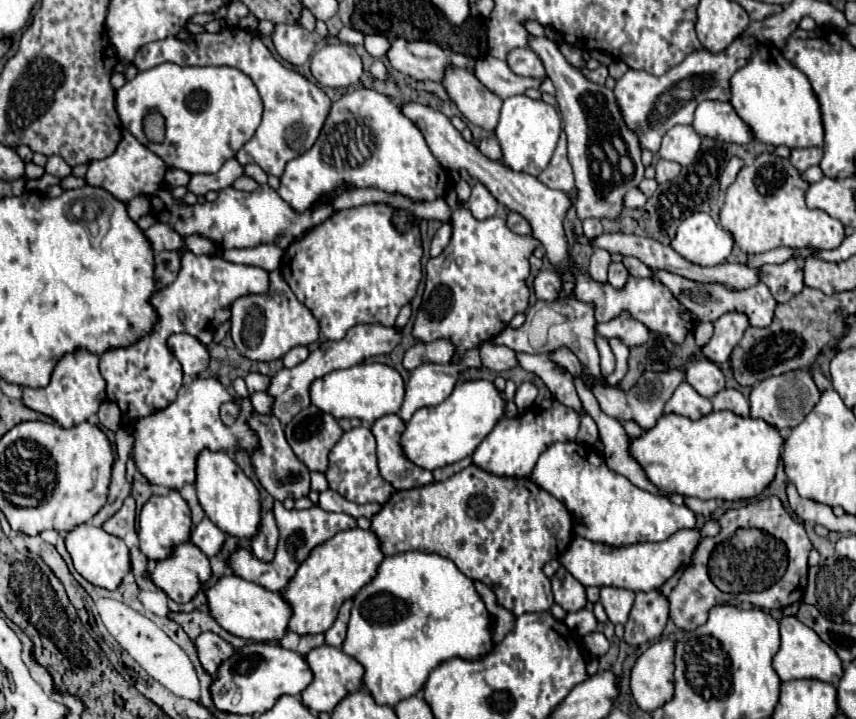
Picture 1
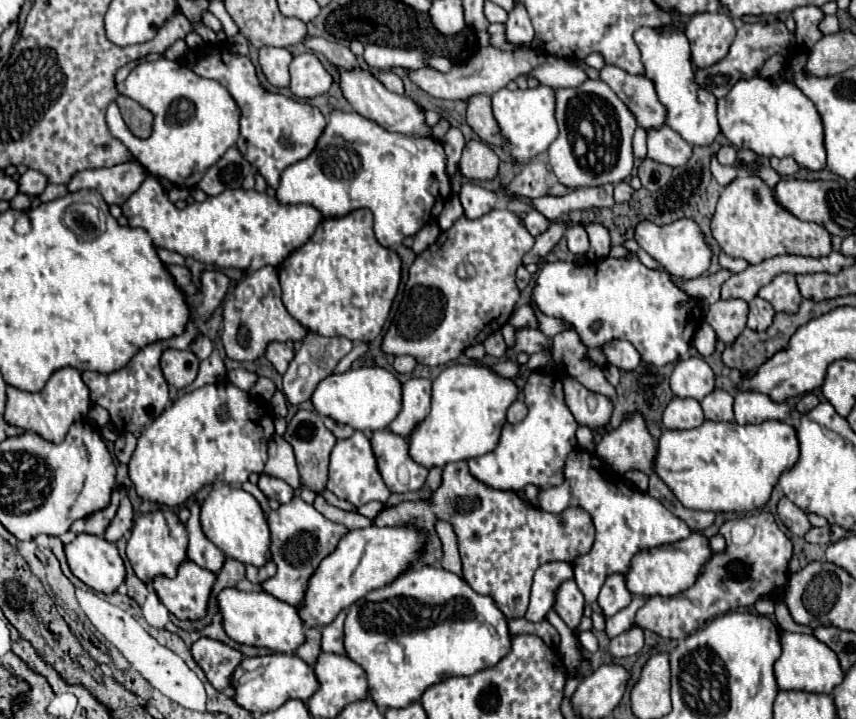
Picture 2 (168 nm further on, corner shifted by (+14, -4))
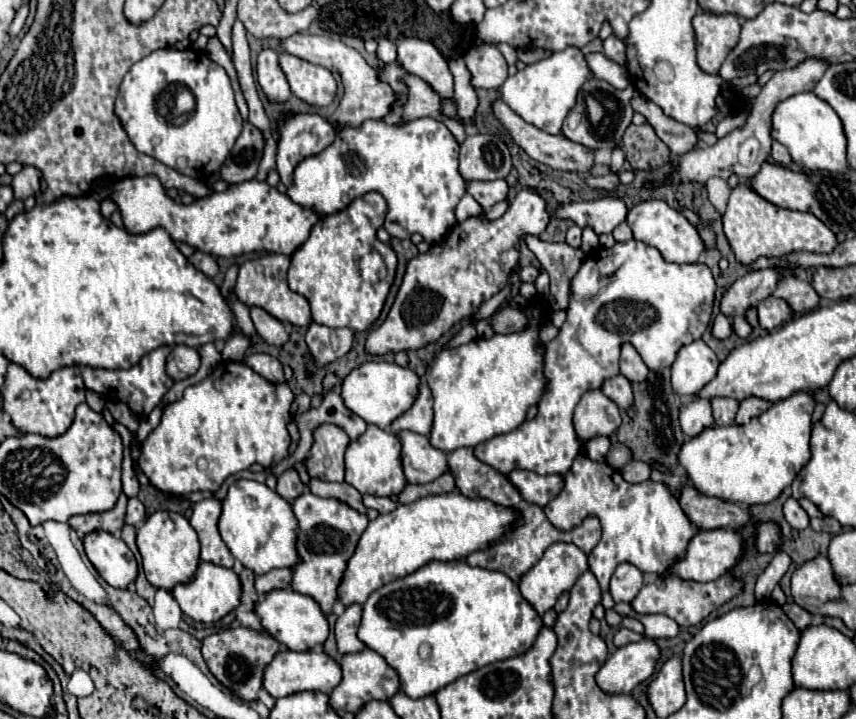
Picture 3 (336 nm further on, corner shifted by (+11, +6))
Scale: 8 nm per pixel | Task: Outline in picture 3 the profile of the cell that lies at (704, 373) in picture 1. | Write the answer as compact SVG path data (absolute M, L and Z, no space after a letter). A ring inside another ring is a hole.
M695 340L677 352L677 360L671 366L673 390L679 396L695 396L715 378L717 370L719 360L713 350L703 340Z

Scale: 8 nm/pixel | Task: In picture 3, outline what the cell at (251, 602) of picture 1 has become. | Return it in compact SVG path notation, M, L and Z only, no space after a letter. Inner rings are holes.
M271 590L255 602L255 614L261 620L261 626L277 642L285 644L289 650L309 650L317 644L323 644L329 636L329 624L311 596L303 596L293 590Z

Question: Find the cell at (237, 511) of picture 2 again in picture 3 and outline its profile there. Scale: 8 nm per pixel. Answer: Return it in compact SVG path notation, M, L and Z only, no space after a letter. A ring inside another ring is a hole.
M237 480L229 486L227 496L221 500L219 532L231 554L255 574L273 568L293 568L297 564L297 550L293 548L293 532L297 532L297 518L291 504L265 484L255 480Z

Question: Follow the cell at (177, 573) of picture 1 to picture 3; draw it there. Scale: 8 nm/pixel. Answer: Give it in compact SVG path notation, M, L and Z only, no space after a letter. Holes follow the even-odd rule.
M199 562L193 580L175 584L171 588L171 594L177 600L177 604L181 606L181 610L187 616L191 616L195 622L205 622L205 624L217 622L227 612L231 612L239 604L239 592L241 592L241 584L239 584L237 574L231 568L223 568L211 562Z

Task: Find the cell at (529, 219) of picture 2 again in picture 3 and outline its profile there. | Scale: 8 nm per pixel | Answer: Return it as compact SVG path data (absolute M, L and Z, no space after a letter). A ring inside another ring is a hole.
M603 198L595 202L559 204L555 210L551 210L551 216L557 220L571 220L581 228L589 226L595 230L595 234L609 234L625 220L627 208L619 198Z

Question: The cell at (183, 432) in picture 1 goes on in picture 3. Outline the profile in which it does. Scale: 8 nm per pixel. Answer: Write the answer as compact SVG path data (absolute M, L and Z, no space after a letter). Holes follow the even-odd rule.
M221 362L205 380L185 388L183 398L167 404L163 410L159 426L149 432L141 444L139 464L151 486L167 494L193 494L205 490L219 490L223 480L231 474L247 470L249 466L279 462L287 456L289 434L287 422L291 420L289 406L293 402L293 392L287 384L271 384L269 380L255 374L243 362Z

